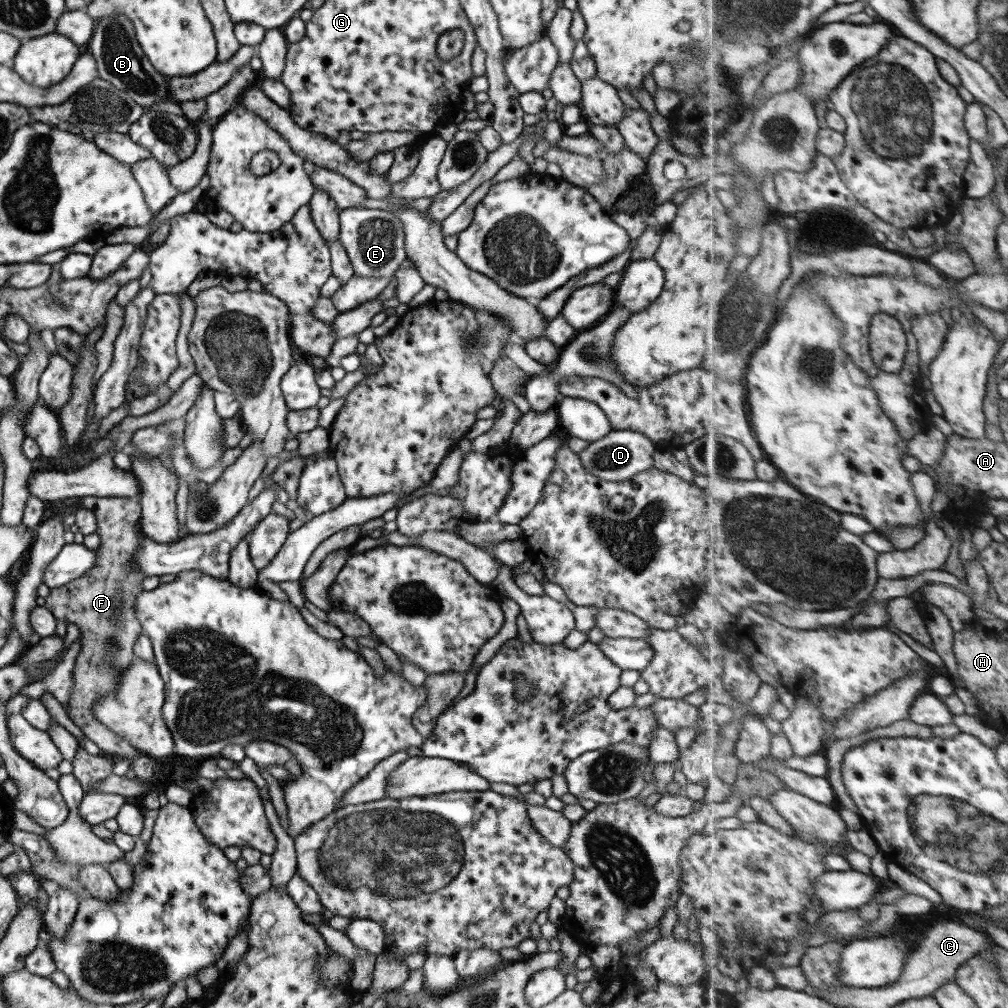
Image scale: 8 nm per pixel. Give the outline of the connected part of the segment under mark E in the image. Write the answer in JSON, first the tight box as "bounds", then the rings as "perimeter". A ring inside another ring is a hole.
{"bounds":[339,207,407,278],"perimeter":[[[353,207],[339,213],[339,241],[349,256],[353,272],[368,278],[388,278],[407,259],[405,232],[402,222],[384,210]]]}

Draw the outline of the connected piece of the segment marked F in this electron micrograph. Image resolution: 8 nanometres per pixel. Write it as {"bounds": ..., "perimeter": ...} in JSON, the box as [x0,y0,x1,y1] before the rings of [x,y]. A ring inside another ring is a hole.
{"bounds":[44,496,147,760],"perimeter":[[[84,496],[80,499],[82,507],[93,510],[98,519],[96,533],[100,535],[101,545],[94,551],[96,563],[94,569],[84,576],[64,587],[51,589],[45,597],[44,607],[56,620],[65,622],[66,626],[75,624],[80,631],[78,640],[82,647],[75,660],[74,687],[70,689],[65,709],[68,716],[103,754],[118,754],[131,760],[144,753],[104,726],[93,714],[93,709],[100,698],[112,696],[118,690],[119,676],[135,657],[134,643],[140,634],[145,634],[134,613],[136,596],[143,591],[141,583],[147,578],[134,567],[134,554],[146,538],[139,521],[141,504],[136,499],[123,496]]]}

